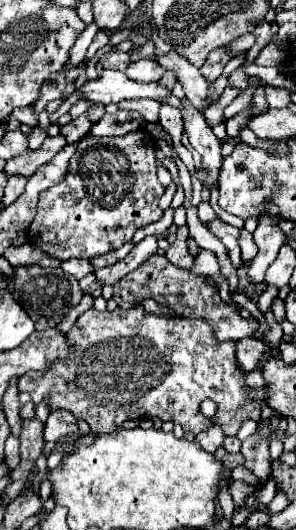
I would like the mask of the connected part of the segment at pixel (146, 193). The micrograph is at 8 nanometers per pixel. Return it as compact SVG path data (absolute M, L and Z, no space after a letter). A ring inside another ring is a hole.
M131 131L123 137L83 137L77 145L73 161L69 161L69 173L63 183L49 187L39 197L39 207L33 223L27 229L27 241L39 247L47 255L67 261L67 259L89 259L93 255L103 255L105 251L119 249L123 243L131 241L133 233L149 223L163 217L159 199L165 187L157 179L157 157L155 141L145 131Z

